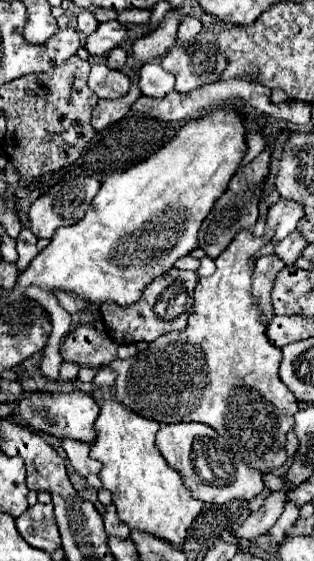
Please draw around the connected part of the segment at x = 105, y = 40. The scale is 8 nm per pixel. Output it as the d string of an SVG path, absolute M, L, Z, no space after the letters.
M110 20L110 22L102 22L98 26L98 30L92 36L88 36L84 48L92 56L106 56L112 48L116 48L128 40L130 40L130 28L126 28L118 20Z

